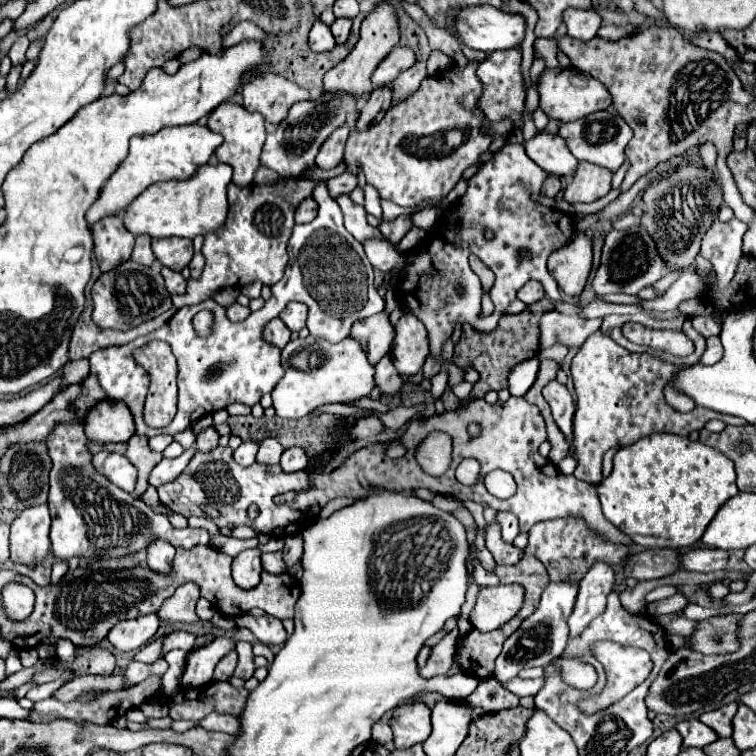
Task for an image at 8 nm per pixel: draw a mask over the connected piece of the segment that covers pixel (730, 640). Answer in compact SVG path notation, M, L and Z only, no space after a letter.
M723 613L697 621L693 633L685 637L685 647L705 655L733 653L741 647L741 635L737 635L741 619L743 615L739 613Z

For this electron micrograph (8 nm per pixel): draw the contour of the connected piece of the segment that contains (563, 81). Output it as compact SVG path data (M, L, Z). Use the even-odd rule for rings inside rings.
M545 69L543 75L539 77L539 107L557 121L577 121L583 119L589 113L595 111L603 111L611 105L609 99L609 91L605 89L605 85L585 73L579 73L577 69Z

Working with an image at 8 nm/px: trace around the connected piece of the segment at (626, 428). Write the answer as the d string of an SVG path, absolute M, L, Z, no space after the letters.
M595 331L591 339L579 347L579 353L571 363L571 377L577 393L577 413L573 425L573 455L579 459L573 475L577 479L587 483L601 483L601 455L611 447L631 445L637 439L651 435L653 429L655 433L665 431L689 435L695 429L703 429L711 419L721 419L733 426L748 425L739 417L709 411L707 407L695 407L689 413L679 413L669 407L663 397L663 387L681 369L685 369L685 365L677 367L649 353L631 353L601 331Z

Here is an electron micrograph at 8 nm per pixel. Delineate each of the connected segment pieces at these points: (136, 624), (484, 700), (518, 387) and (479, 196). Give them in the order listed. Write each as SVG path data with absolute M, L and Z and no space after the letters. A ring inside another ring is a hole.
M143 615L129 621L119 621L107 635L109 643L119 651L133 651L151 641L159 627L157 615Z
M493 677L481 679L475 693L467 699L471 705L479 705L485 709L485 713L511 709L519 705L519 697L509 693L505 687L501 687Z
M535 355L535 359L525 359L525 363L517 363L511 373L509 373L509 393L513 397L523 397L531 385L535 383L539 373L539 357Z
M505 145L469 179L467 193L443 217L441 225L427 233L421 247L411 251L411 257L397 253L381 237L363 241L365 255L375 269L401 269L403 279L397 285L399 301L405 311L417 315L425 323L431 355L435 359L441 361L443 341L453 333L455 323L469 323L479 331L493 331L501 319L501 311L515 301L517 291L529 279L542 283L546 297L554 303L563 301L555 279L547 271L547 257L569 241L573 235L573 219L557 209L531 201L531 193L539 193L547 175L547 171L527 157L523 145ZM483 229L491 229L495 237L491 241L485 239ZM523 253L527 253L527 257L523 257ZM469 255L477 255L485 267L495 273L495 285L491 289L495 311L489 317L481 317L483 289L479 277L469 267Z

